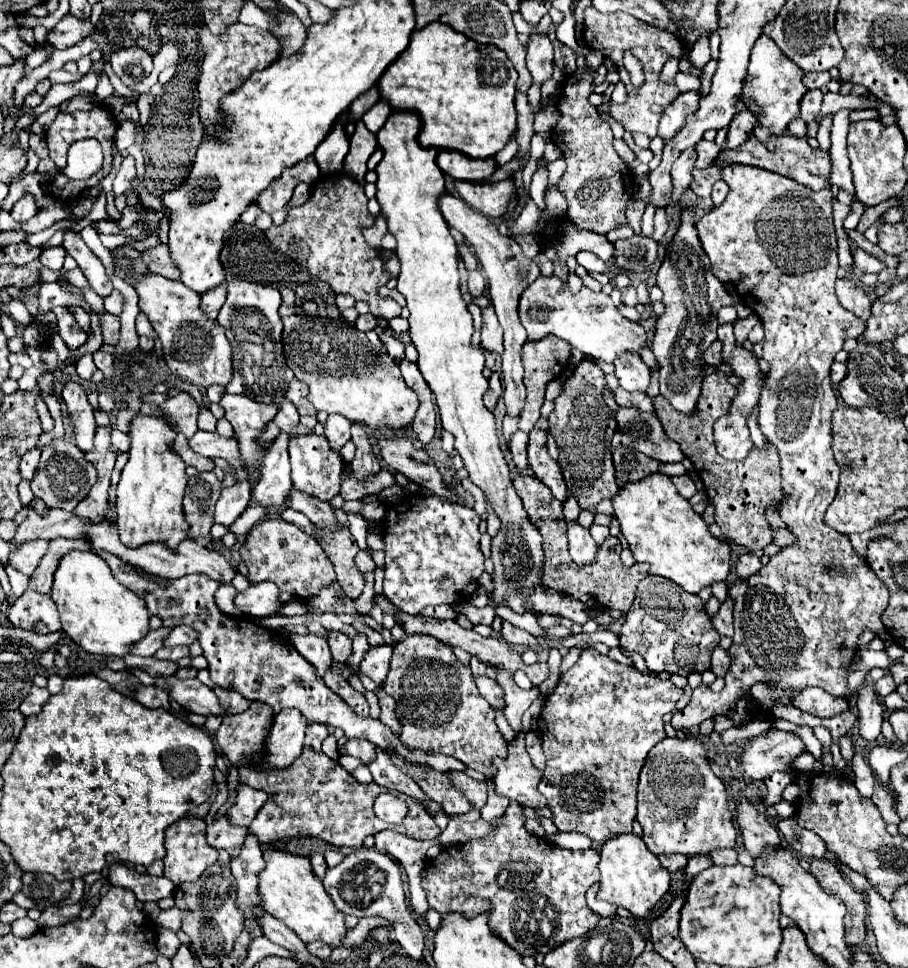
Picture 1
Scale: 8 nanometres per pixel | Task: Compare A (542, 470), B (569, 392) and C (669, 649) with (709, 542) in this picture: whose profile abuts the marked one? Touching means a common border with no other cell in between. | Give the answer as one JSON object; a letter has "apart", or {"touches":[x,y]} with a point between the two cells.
{"A":"apart","B":{"touches":[612,502]},"C":{"touches":[674,583]}}

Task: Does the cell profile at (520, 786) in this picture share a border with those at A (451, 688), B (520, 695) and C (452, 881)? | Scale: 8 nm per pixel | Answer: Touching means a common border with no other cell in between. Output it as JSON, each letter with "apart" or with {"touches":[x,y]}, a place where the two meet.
{"A":{"touches":[501,758]},"B":{"touches":[522,716]},"C":{"touches":[517,802]}}

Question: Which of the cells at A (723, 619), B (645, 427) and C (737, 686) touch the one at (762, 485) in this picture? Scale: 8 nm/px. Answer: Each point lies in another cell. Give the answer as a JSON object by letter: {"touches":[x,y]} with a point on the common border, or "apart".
{"A":"apart","B":{"touches":[668,435]},"C":{"touches":[780,473]}}

